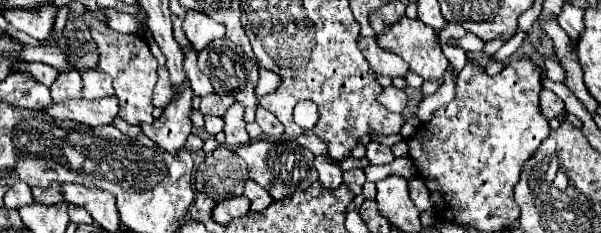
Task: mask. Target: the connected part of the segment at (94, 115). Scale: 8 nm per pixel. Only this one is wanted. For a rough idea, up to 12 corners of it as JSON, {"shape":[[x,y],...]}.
{"shape":[[116,97],[66,99],[44,109],[90,127],[112,123]]}

